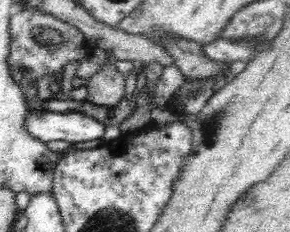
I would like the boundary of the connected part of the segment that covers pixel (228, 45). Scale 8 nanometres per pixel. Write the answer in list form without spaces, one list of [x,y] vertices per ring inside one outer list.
[[[215,39],[211,42],[201,44],[201,55],[207,57],[209,61],[217,63],[232,64],[233,62],[237,62],[237,60],[246,63],[259,51],[259,47],[255,47],[251,41]]]

